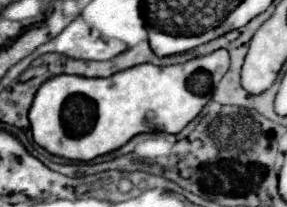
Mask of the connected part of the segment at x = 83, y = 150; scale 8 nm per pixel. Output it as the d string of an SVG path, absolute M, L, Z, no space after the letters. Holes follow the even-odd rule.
M226 50L192 58L184 64L154 66L140 64L116 72L108 78L86 78L58 74L40 86L30 108L34 142L50 154L90 162L124 146L130 138L144 132L178 134L208 104L212 88L228 72L230 56ZM96 110L96 120L94 120Z

